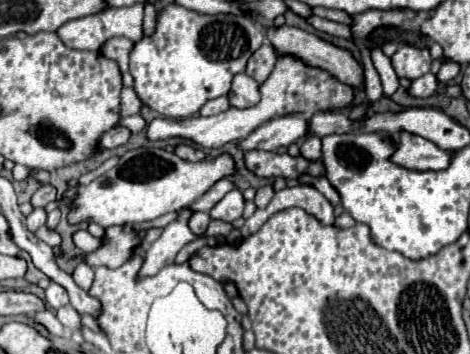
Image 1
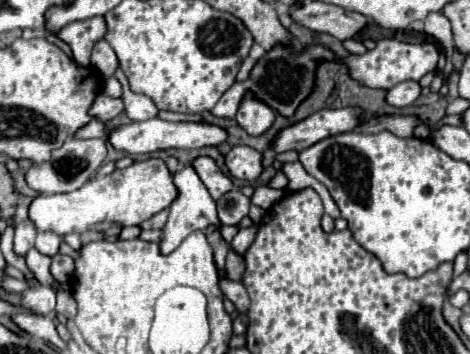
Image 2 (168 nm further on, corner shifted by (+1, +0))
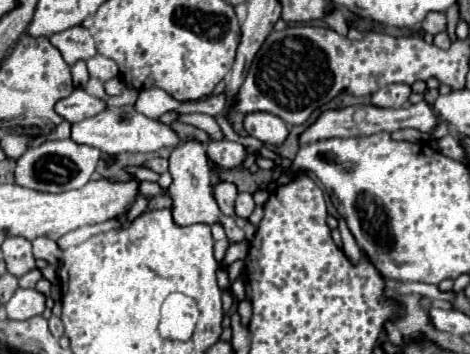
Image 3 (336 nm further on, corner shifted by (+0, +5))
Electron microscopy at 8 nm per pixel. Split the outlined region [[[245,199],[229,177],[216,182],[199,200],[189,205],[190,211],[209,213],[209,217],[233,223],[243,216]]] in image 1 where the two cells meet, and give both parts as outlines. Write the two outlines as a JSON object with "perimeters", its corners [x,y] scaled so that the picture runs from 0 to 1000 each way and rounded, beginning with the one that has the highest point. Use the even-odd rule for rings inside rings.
{"perimeters":[[[[487,500],[474,503],[472,508],[460,514],[438,548],[430,551],[423,565],[411,571],[402,579],[404,596],[447,602],[451,585],[464,573],[483,542],[498,534],[500,523],[487,508]]],[[[500,528],[483,542],[474,559],[451,585],[445,613],[460,621],[474,621],[477,627],[496,630],[500,621],[517,610],[521,562],[515,540]]]]}

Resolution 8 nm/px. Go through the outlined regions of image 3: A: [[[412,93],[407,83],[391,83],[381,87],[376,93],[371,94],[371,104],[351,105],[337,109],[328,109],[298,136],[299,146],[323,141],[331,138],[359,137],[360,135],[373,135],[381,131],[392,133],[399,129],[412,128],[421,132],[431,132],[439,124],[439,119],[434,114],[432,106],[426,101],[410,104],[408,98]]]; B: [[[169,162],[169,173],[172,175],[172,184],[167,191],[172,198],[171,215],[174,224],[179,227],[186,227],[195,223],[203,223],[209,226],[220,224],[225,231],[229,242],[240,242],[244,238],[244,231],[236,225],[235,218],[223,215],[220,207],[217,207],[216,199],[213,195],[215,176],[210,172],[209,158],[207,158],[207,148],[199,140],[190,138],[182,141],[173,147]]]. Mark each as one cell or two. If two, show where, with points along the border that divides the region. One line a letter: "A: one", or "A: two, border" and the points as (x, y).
A: two, border (409, 103), (398, 107), (370, 104)
B: one

